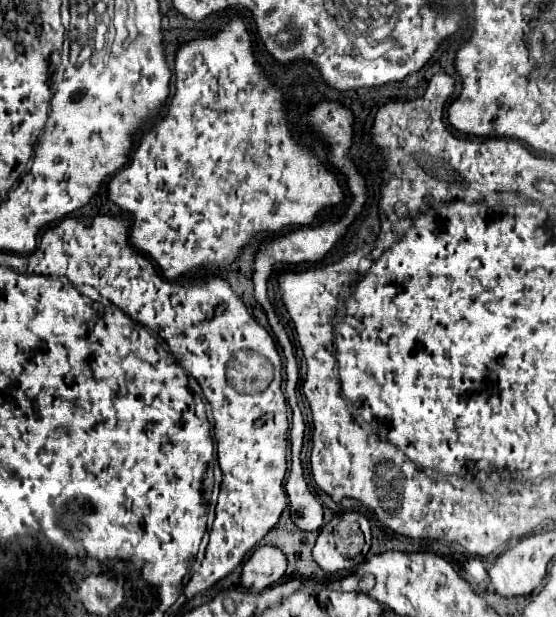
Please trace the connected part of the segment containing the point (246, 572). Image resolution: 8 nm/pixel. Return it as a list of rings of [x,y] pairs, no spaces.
[[[258,547],[244,563],[240,585],[252,593],[260,593],[276,583],[286,571],[286,555],[276,547]]]

